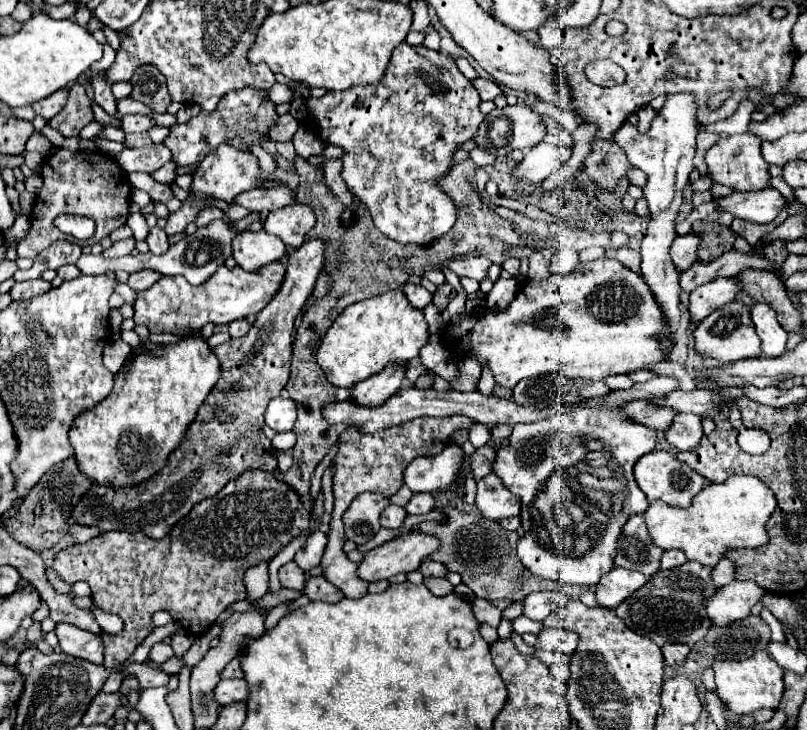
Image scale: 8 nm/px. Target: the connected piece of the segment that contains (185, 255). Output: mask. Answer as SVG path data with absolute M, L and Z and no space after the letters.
M215 220L211 226L207 228L199 228L193 236L187 236L183 238L181 242L169 246L169 250L161 256L155 256L151 252L147 254L129 254L129 256L123 256L123 258L115 258L115 260L105 260L103 256L81 256L77 266L81 268L83 274L105 274L107 270L127 270L129 274L131 272L139 272L139 270L155 270L159 272L161 276L177 276L177 274L183 274L187 278L187 282L191 284L203 284L207 278L213 276L213 272L217 270L217 266L221 266L225 262L225 258L231 256L231 242L235 238L235 232L231 232L231 228L227 226L227 220Z

